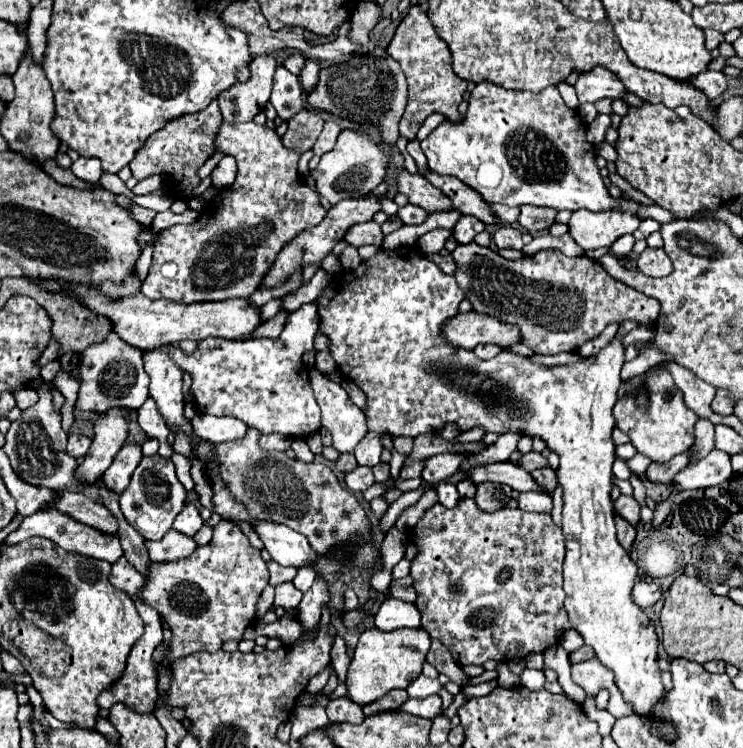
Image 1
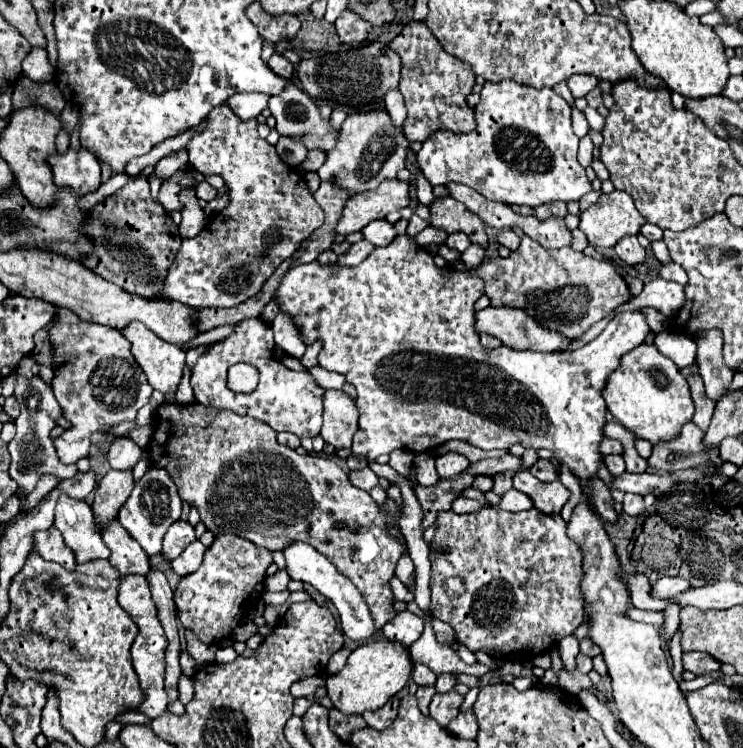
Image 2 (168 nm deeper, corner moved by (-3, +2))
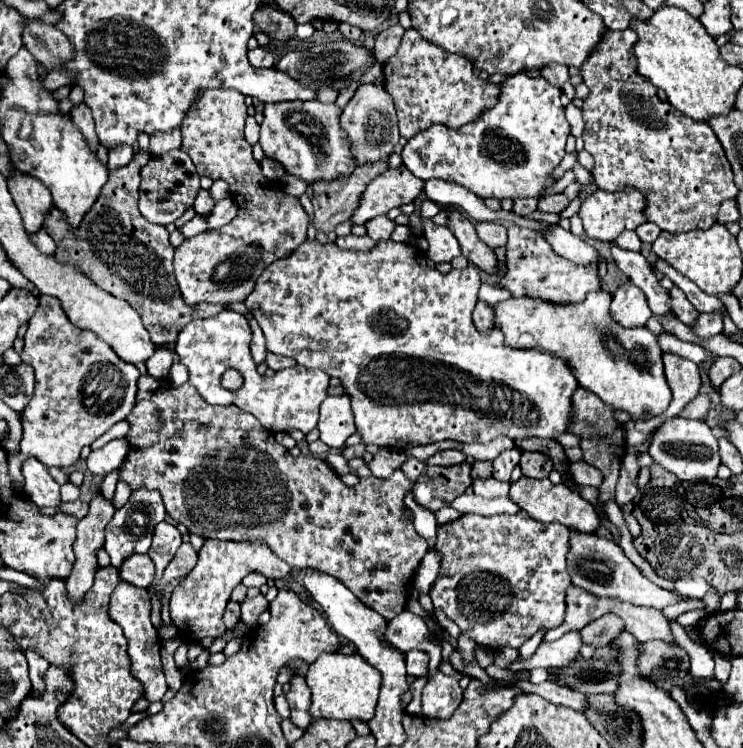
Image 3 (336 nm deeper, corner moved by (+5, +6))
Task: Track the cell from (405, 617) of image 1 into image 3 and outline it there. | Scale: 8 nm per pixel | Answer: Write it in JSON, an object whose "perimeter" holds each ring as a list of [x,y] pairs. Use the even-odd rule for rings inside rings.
{"perimeter":[[[402,610],[394,620],[388,622],[386,638],[400,652],[408,652],[416,648],[416,650],[424,650],[426,654],[430,654],[428,676],[433,676],[440,670],[442,646],[430,638],[426,622],[420,616],[408,610]]]}

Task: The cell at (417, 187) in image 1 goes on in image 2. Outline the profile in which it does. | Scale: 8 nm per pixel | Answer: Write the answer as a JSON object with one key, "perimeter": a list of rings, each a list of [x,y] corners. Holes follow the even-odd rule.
{"perimeter":[[[450,196],[442,200],[436,198],[436,202],[430,206],[430,224],[436,228],[444,228],[448,234],[462,232],[470,238],[472,244],[488,248],[484,222]]]}

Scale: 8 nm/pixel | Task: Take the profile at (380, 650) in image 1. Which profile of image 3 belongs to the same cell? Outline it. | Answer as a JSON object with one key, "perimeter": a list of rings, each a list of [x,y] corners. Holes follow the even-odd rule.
{"perimeter":[[[332,652],[320,656],[314,664],[310,664],[308,688],[312,690],[312,718],[336,718],[336,720],[370,720],[380,694],[380,672],[374,666],[368,666],[358,652],[342,654]]]}

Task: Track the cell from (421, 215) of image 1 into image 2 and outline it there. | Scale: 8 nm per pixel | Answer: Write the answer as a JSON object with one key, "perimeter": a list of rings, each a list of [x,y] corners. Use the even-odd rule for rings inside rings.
{"perimeter":[[[414,214],[414,216],[410,218],[410,224],[408,224],[408,228],[406,228],[406,234],[414,238],[414,236],[416,236],[416,234],[420,234],[426,226],[428,226],[428,222],[426,222],[426,220],[422,220],[422,218],[418,218],[418,216]]]}

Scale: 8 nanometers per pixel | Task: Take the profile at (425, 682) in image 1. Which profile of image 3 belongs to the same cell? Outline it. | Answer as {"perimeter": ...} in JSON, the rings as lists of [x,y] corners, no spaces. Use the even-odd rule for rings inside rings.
{"perimeter":[[[422,650],[406,652],[406,672],[410,676],[426,676],[428,674],[428,654]]]}

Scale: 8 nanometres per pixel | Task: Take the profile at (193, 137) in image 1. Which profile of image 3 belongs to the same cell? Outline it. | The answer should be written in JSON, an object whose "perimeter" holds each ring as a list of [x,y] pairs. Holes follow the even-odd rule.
{"perimeter":[[[116,146],[114,150],[108,152],[110,160],[108,160],[108,170],[118,170],[120,166],[126,166],[132,156],[134,156],[134,148],[132,146]]]}

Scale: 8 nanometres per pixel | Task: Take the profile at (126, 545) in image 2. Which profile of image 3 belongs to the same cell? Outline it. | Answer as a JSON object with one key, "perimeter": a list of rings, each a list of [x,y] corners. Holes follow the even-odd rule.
{"perimeter":[[[132,554],[120,566],[120,578],[140,588],[148,588],[154,578],[154,562],[148,554]]]}

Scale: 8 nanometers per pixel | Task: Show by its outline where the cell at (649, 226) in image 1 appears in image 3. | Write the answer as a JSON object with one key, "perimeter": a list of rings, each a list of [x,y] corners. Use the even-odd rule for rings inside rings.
{"perimeter":[[[644,222],[642,226],[638,226],[636,228],[636,234],[638,234],[638,238],[642,240],[642,242],[654,242],[656,238],[658,238],[658,234],[660,234],[662,230],[656,226],[656,224],[652,224],[652,222]]]}

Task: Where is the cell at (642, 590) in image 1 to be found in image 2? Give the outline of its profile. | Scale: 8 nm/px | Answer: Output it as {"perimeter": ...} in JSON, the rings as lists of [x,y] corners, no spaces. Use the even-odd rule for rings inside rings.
{"perimeter":[[[660,578],[658,582],[654,582],[654,594],[660,596],[660,598],[668,598],[668,596],[674,596],[676,592],[684,592],[690,588],[690,582],[684,580],[684,578]]]}

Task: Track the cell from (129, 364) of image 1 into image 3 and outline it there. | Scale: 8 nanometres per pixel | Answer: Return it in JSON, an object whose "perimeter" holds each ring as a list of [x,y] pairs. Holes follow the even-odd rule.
{"perimeter":[[[38,296],[40,306],[34,312],[34,316],[28,322],[28,332],[24,338],[24,354],[22,360],[26,364],[32,364],[36,372],[36,392],[22,412],[22,426],[24,436],[20,444],[20,458],[36,458],[38,462],[44,462],[44,466],[72,466],[80,458],[80,450],[86,444],[92,444],[98,436],[102,436],[106,430],[110,430],[116,422],[124,420],[132,406],[136,404],[136,382],[140,378],[140,372],[134,364],[124,362],[118,358],[112,348],[100,340],[94,332],[82,330],[78,326],[72,326],[68,316],[64,314],[64,308],[56,298],[52,296]],[[90,396],[100,396],[100,408],[96,412],[94,400]]]}

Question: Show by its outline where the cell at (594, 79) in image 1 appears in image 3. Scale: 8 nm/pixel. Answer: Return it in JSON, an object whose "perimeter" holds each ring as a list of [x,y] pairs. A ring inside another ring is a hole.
{"perimeter":[[[550,64],[550,66],[544,66],[542,70],[542,76],[556,88],[562,88],[564,82],[570,80],[570,72],[566,66],[560,66],[560,64]]]}

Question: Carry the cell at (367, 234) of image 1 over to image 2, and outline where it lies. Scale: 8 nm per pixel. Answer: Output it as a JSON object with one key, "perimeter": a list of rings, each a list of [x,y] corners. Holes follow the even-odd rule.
{"perimeter":[[[380,220],[380,222],[370,222],[364,230],[362,230],[364,238],[368,242],[372,242],[374,246],[388,246],[398,234],[394,230],[394,226],[386,220]]]}

